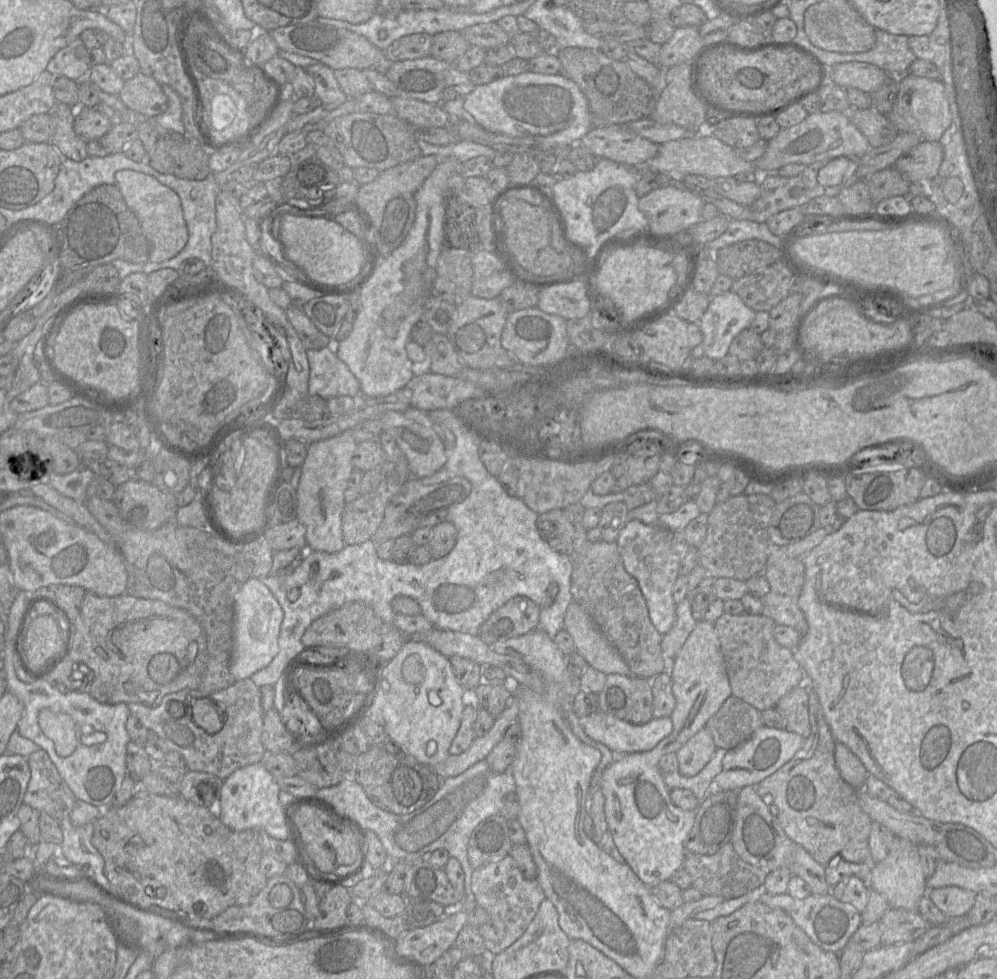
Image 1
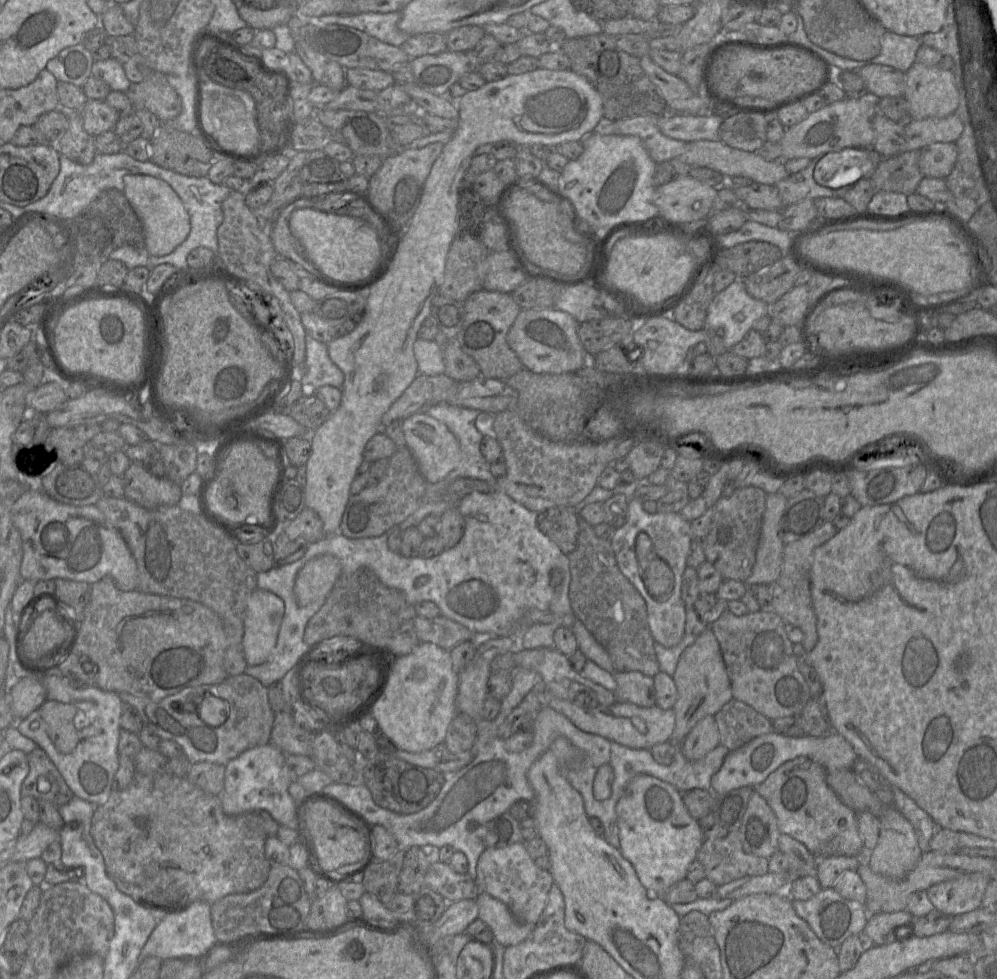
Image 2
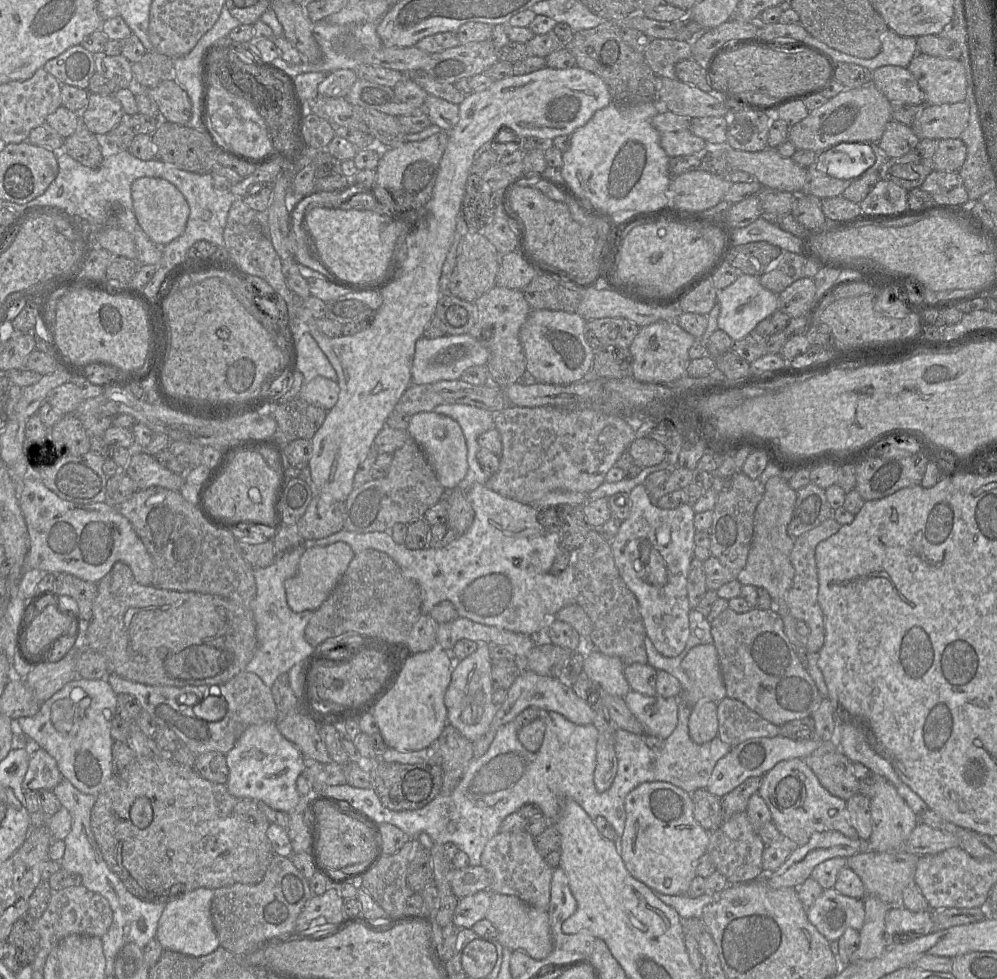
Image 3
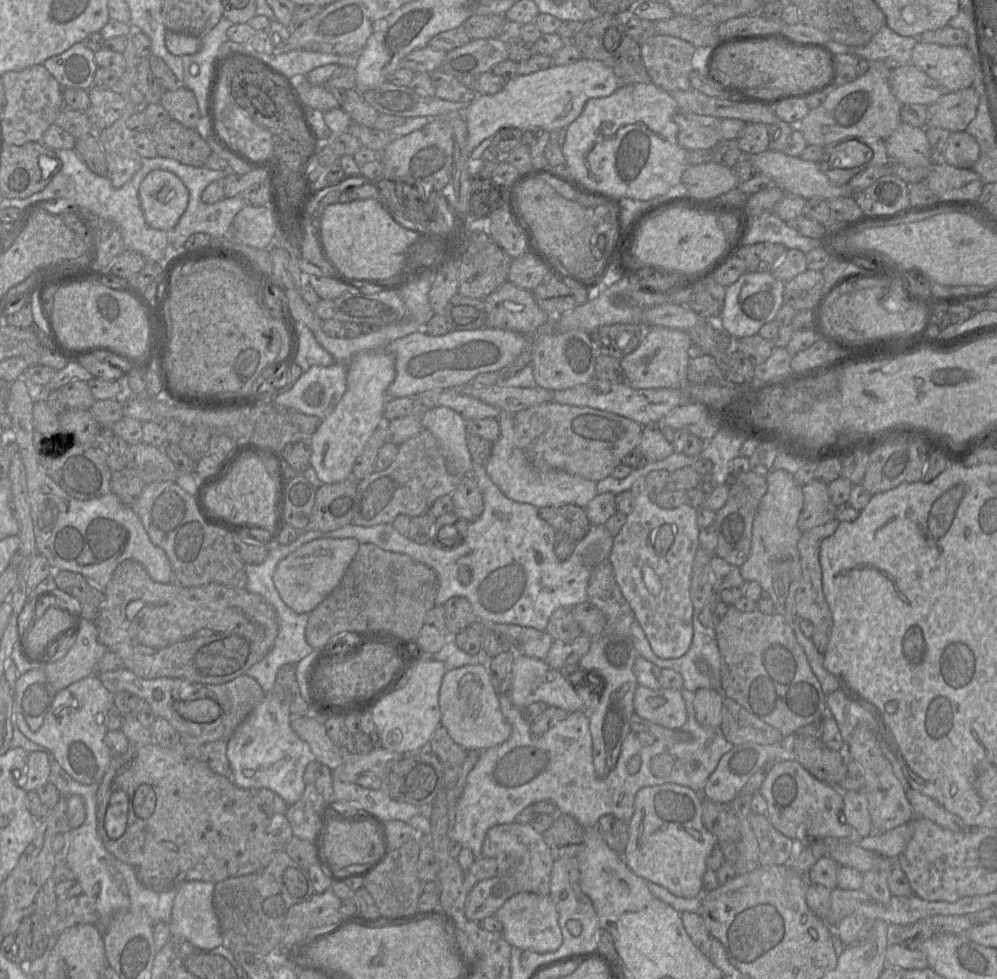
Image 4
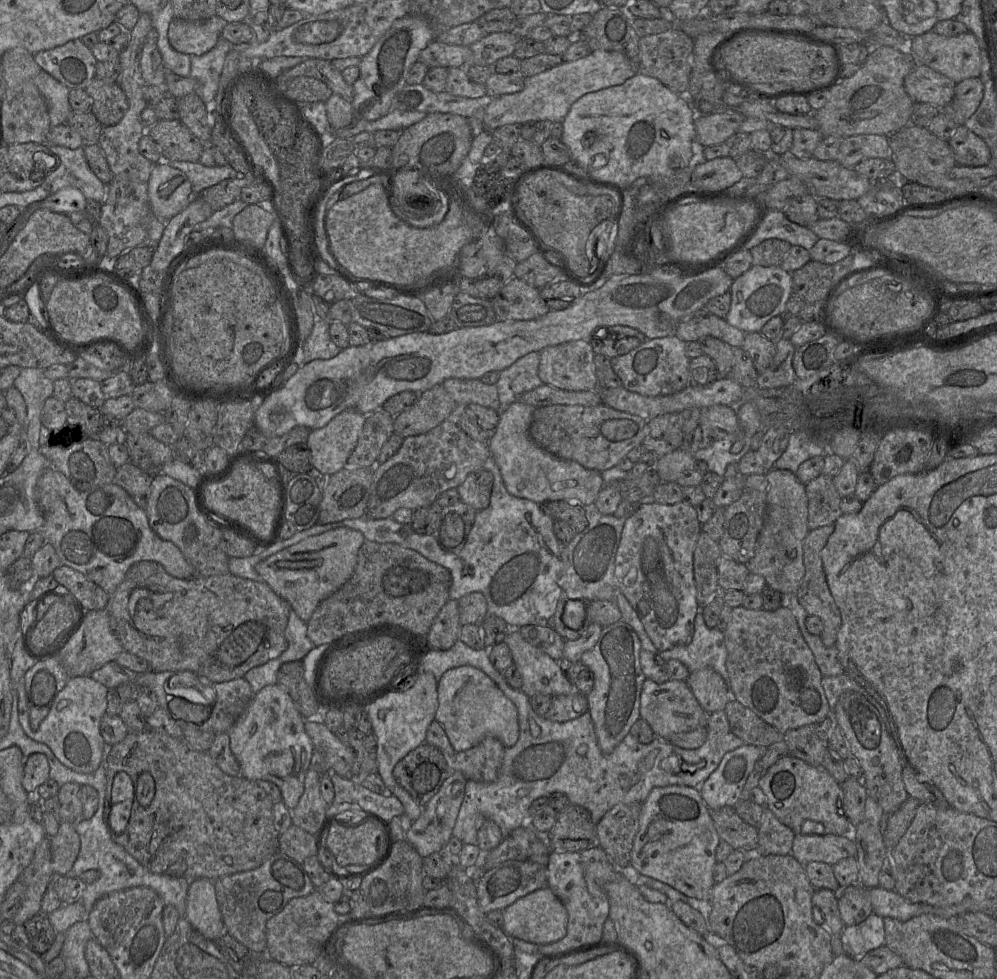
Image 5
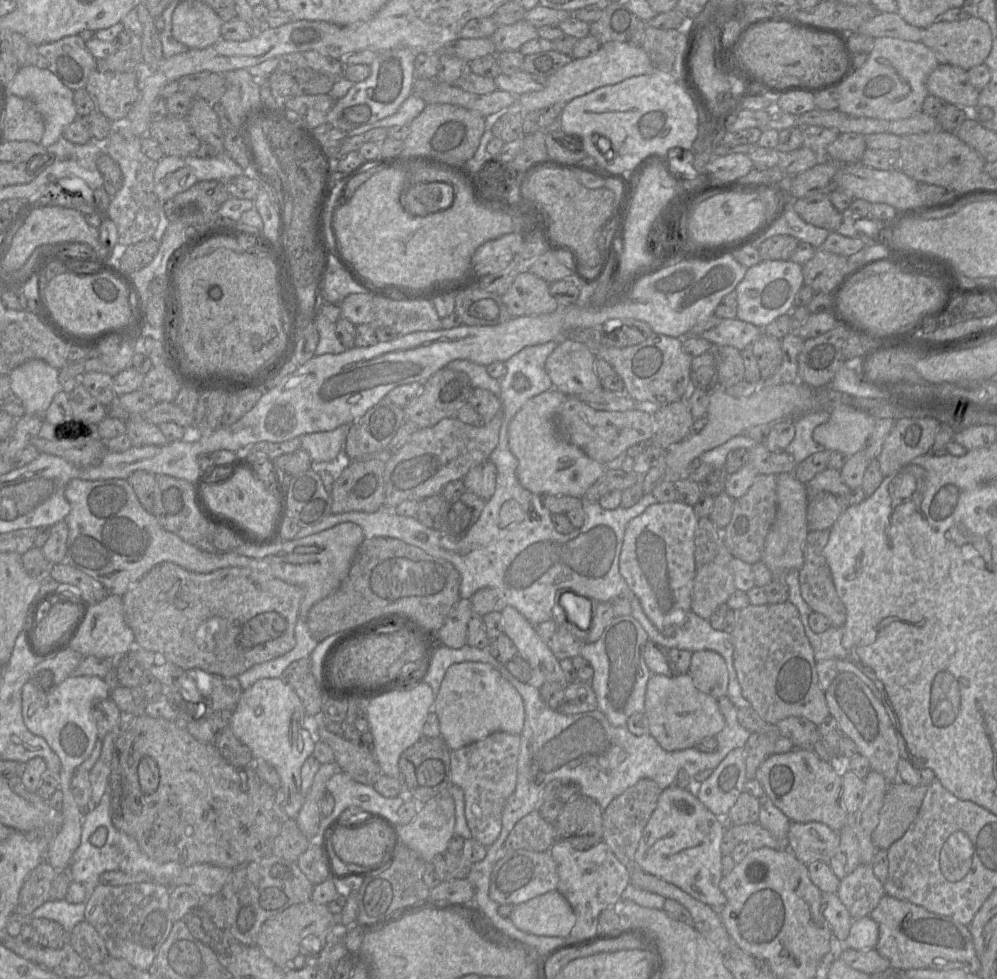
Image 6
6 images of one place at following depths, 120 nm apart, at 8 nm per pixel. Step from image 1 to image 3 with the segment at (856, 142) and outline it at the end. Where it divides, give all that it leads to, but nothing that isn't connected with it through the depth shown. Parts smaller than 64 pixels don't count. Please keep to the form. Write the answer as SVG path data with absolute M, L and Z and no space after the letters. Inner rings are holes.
M870 83L844 89L827 99L822 106L810 111L804 119L789 128L788 140L797 150L815 152L844 142L878 142L891 119L891 101Z

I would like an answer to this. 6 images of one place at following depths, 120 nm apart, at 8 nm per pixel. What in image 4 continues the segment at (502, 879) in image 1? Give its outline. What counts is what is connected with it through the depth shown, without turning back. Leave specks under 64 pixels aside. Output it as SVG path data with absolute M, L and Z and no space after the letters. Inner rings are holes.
M513 822L491 827L483 841L482 856L506 861L509 864L509 874L505 875L513 877L518 892L531 892L542 896L550 894L554 859L543 835L530 824Z

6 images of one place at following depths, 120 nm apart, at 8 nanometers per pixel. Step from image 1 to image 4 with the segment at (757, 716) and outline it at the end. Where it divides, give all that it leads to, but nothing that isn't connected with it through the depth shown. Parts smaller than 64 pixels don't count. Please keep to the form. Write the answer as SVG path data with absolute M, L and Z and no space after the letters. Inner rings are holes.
M724 697L720 728L734 746L745 743L771 745L784 740L782 733L761 721L734 700Z

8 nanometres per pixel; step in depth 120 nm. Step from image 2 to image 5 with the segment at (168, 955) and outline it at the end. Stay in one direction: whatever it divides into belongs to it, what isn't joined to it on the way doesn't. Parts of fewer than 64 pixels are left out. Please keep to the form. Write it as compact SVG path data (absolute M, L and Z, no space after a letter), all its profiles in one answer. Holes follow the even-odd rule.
M207 878L190 882L184 916L208 940L216 941L227 933L216 899L214 881Z

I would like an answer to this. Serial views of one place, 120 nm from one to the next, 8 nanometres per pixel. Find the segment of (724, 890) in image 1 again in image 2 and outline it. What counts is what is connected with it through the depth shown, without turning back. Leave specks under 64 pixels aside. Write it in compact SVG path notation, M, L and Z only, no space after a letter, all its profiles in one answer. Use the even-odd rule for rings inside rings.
M739 830L715 840L704 840L696 860L702 865L706 878L718 887L746 876L761 876L768 873L769 859L744 852Z

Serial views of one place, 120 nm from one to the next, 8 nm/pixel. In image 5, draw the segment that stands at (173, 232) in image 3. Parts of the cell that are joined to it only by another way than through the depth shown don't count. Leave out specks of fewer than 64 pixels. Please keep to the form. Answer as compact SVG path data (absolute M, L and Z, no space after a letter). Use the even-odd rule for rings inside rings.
M168 162L154 163L148 181L152 213L162 221L180 213L193 199L193 189L186 174Z

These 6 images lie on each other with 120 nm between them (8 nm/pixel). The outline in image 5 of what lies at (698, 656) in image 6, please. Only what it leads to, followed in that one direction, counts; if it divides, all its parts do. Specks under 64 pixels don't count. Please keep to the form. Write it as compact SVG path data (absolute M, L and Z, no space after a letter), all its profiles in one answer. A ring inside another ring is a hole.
M703 668L690 673L686 681L705 712L712 714L726 708L727 686L719 673Z

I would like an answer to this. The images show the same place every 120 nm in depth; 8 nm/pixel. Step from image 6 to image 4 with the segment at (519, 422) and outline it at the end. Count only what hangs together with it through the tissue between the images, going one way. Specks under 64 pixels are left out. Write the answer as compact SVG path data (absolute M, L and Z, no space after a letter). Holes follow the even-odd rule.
M500 411L497 417L500 434L499 438L492 444L491 455L485 465L491 481L508 499L519 503L529 503L537 508L566 504L585 508L597 495L596 482L569 474L563 470L538 470L535 468L516 445L514 414Z

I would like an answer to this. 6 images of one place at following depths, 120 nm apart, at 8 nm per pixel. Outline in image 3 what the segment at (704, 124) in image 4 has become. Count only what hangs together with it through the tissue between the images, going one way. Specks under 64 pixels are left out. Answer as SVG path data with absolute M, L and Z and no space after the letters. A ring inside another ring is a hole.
M663 108L653 117L652 125L660 134L661 147L670 158L702 154L706 150L707 142L690 131L691 119Z

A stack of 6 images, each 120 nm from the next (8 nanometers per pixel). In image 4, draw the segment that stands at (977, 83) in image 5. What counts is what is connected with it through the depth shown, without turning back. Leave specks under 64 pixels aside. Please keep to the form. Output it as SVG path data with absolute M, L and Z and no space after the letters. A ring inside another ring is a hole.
M971 86L966 89L944 92L928 107L926 127L940 127L949 132L964 131L974 118L979 95Z

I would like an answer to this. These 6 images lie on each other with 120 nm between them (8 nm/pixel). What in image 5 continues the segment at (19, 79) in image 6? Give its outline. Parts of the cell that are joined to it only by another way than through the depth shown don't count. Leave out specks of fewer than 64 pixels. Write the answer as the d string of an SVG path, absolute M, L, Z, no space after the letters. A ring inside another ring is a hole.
M43 69L33 78L33 83L44 98L50 118L50 127L65 124L72 111L69 104L70 89Z

